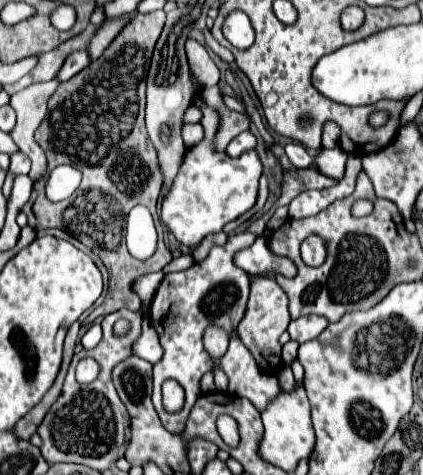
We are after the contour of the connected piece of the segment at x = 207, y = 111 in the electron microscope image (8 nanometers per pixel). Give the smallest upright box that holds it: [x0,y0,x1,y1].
[161,74,263,246]

